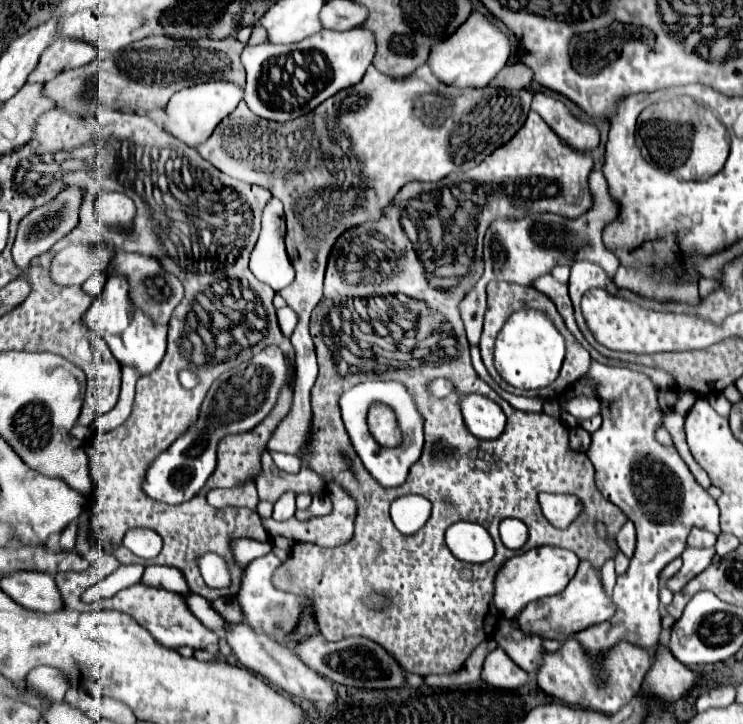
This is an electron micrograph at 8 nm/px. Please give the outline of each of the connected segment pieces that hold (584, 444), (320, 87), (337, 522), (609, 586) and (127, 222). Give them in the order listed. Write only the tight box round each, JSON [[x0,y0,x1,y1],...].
[[570,427,590,453],[242,27,376,123],[262,482,356,547],[600,561,616,595],[96,193,134,227]]

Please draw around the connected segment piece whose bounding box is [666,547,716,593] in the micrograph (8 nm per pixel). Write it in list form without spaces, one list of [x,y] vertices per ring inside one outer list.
[[[686,547],[684,553],[682,553],[684,567],[672,579],[668,579],[668,583],[666,583],[668,589],[672,589],[674,593],[680,591],[694,575],[702,573],[712,563],[714,555],[716,555],[714,547],[710,547],[710,549],[690,549],[690,547]]]

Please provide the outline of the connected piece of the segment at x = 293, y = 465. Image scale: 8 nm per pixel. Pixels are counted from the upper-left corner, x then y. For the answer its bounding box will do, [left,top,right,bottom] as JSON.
[272,453,300,473]

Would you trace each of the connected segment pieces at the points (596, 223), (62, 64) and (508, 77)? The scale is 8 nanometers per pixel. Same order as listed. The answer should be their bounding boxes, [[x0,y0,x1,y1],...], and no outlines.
[[484,169,648,321],[30,39,106,83],[490,63,532,89]]

